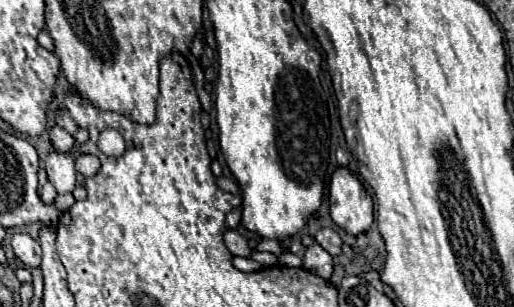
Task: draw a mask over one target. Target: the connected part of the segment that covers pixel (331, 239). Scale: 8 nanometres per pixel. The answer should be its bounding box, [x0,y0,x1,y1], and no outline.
[316,229,342,255]

